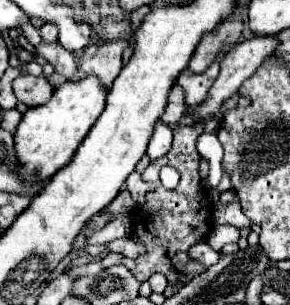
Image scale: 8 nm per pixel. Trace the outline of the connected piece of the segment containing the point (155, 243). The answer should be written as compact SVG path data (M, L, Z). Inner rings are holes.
M179 123L173 131L173 147L171 151L157 159L151 161L151 165L143 171L143 181L149 185L147 191L147 201L141 209L136 209L133 213L133 239L143 241L147 245L147 253L143 257L137 259L137 267L135 267L135 277L139 281L147 281L153 273L163 273L167 277L169 283L187 283L191 281L191 277L195 277L197 273L205 271L203 265L199 265L197 261L187 257L187 251L191 245L207 241L205 235L207 231L211 231L213 225L213 205L211 201L205 201L203 189L201 189L201 177L199 177L199 153L195 149L195 141L197 137L203 133L203 123ZM163 165L171 165L179 171L181 181L175 189L165 189L159 181L159 169Z

